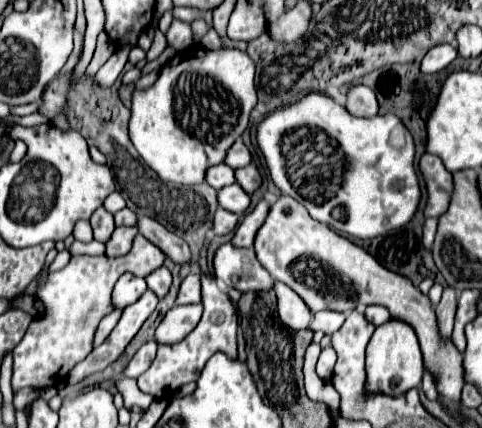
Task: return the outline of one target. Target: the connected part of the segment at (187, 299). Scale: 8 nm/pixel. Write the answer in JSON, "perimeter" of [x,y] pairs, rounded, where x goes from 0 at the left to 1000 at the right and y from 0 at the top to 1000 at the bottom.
{"perimeter":[[[396,636],[371,678],[367,710],[417,710],[417,650],[413,636]]]}

